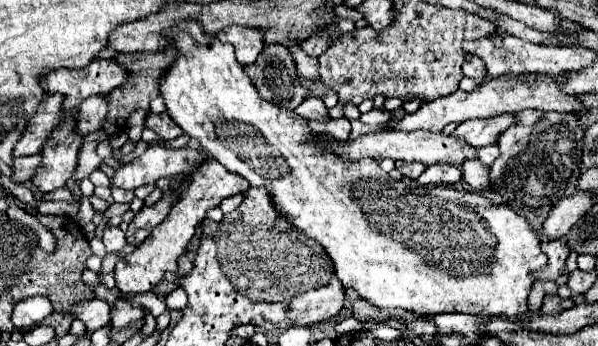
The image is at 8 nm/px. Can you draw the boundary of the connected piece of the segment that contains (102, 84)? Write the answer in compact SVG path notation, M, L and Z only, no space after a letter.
M96 59L90 65L82 67L82 69L54 69L50 71L44 79L42 79L42 87L48 93L62 93L64 99L64 111L72 111L74 107L78 107L86 97L90 95L98 95L98 93L110 93L114 91L118 85L122 85L122 81L128 79L128 71L116 61L116 59Z

